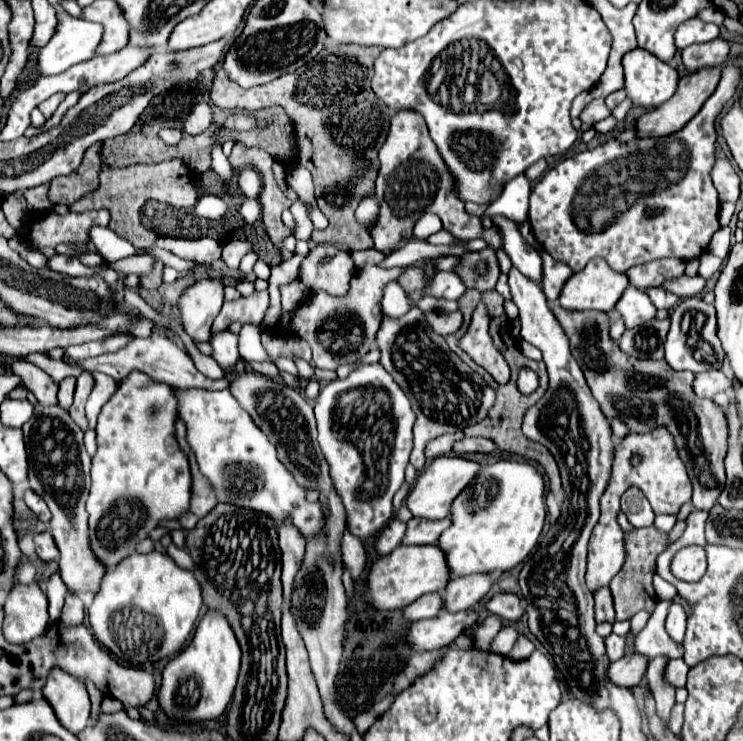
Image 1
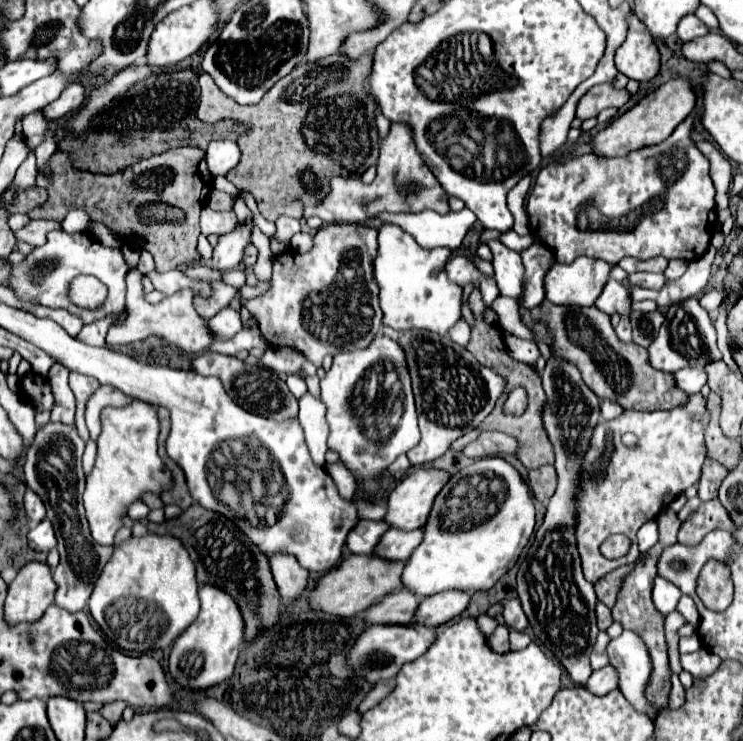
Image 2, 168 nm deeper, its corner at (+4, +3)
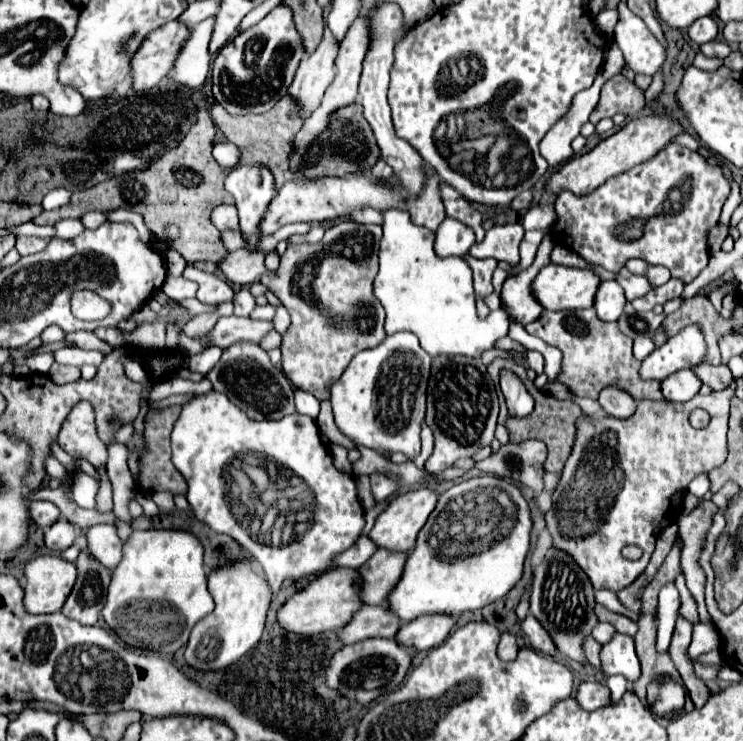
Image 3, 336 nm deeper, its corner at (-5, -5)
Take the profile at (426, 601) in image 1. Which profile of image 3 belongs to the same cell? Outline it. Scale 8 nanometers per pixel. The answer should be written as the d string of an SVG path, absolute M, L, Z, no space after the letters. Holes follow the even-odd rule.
M363 606L353 620L341 630L345 644L355 644L367 638L395 638L403 622L387 606Z

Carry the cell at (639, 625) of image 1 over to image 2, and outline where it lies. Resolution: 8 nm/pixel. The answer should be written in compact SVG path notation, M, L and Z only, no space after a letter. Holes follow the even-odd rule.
M624 630L618 638L610 640L606 652L608 652L610 666L614 666L618 672L622 694L640 712L656 720L658 716L656 708L650 706L644 698L644 688L650 682L652 668L650 668L650 656L646 652L646 644L642 642L642 638L630 630Z

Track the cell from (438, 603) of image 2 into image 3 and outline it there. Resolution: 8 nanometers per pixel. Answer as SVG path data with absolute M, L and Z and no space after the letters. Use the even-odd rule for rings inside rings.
M423 614L411 622L405 622L399 628L395 640L399 644L415 646L417 650L429 650L443 644L455 624L457 618L451 614Z

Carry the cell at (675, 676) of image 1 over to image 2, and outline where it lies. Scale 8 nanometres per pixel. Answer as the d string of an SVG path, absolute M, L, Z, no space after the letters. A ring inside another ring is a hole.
M702 648L694 654L680 656L680 662L682 662L682 668L688 670L696 678L708 678L722 664L720 656L710 654L710 650L706 650L706 648Z

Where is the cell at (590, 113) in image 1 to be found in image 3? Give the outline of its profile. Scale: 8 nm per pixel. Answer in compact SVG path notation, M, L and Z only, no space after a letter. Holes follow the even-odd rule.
M617 74L611 80L607 80L605 86L601 88L599 104L595 106L589 122L597 124L599 120L611 118L619 112L625 116L633 116L633 112L639 112L643 106L645 106L643 92L623 74Z

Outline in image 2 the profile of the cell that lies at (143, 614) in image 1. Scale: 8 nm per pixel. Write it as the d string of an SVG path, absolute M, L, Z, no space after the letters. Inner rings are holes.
M144 534L140 538L130 536L126 542L114 548L114 556L104 566L90 596L90 612L98 626L102 628L102 632L110 640L114 640L122 650L152 652L172 646L172 642L198 618L200 612L196 568L194 562L190 560L190 554L174 536L158 534Z

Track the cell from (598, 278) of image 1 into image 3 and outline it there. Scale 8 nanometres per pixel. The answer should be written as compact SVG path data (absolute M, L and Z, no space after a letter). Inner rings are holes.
M549 264L535 278L533 290L545 310L583 310L593 308L599 284L595 270Z

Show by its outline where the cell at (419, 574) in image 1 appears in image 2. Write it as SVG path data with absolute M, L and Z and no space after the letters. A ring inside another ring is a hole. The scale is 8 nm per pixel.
M348 556L340 562L334 572L322 574L316 582L316 586L310 592L310 608L316 612L326 612L334 616L354 616L364 612L370 604L378 602L382 596L394 592L396 588L402 588L400 576L402 576L404 564L402 562L386 562L378 556Z

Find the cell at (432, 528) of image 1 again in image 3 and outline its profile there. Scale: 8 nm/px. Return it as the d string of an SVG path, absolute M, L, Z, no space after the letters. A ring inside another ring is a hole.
M379 548L359 574L363 578L363 602L365 604L385 604L389 594L403 576L405 562L409 552L389 552L387 548Z

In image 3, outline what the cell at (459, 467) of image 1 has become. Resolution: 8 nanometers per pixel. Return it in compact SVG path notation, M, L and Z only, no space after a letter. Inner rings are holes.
M419 488L419 490L411 490L405 494L395 496L389 506L385 508L385 512L379 514L379 518L375 520L373 530L369 532L369 536L375 540L375 544L379 544L379 548L387 548L387 550L411 550L417 542L417 534L423 528L423 524L427 522L429 514L435 510L439 494L431 488Z

